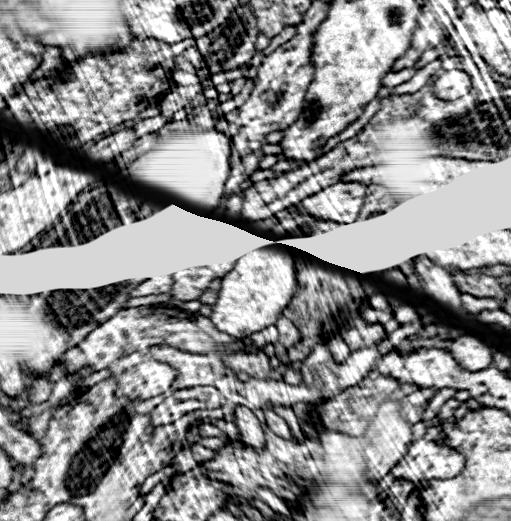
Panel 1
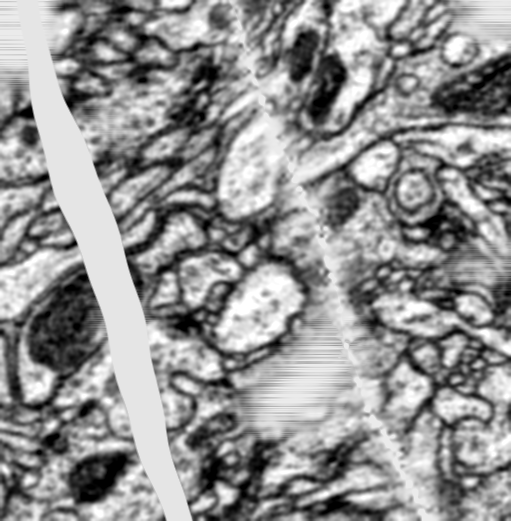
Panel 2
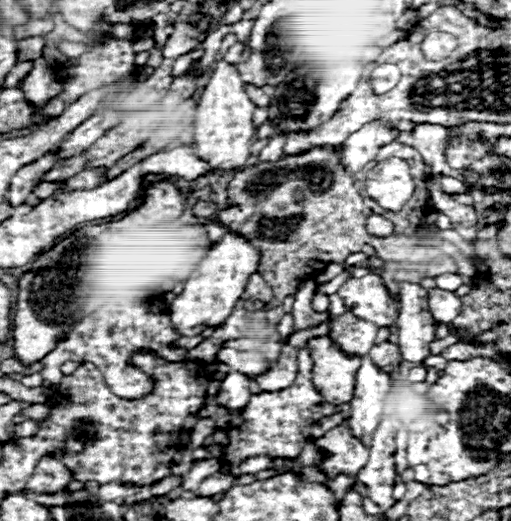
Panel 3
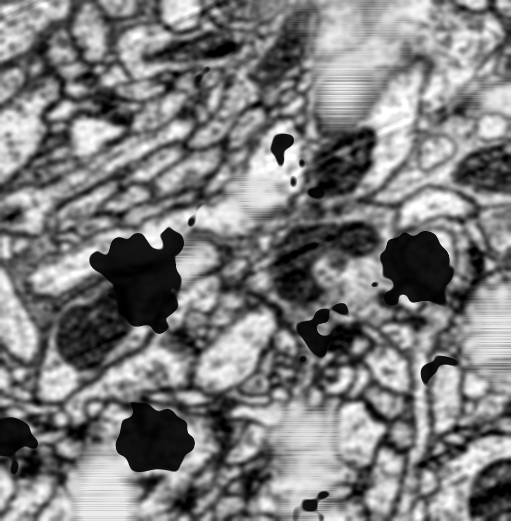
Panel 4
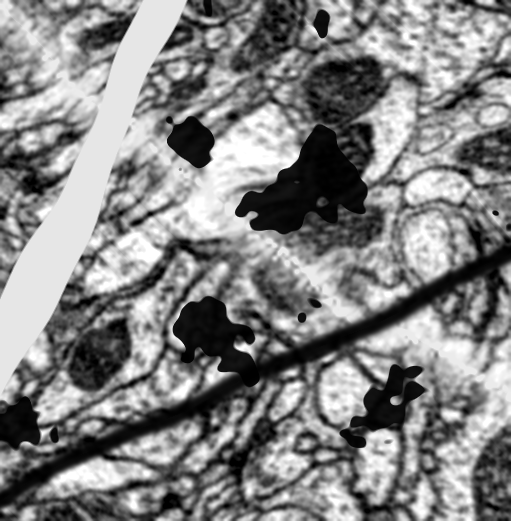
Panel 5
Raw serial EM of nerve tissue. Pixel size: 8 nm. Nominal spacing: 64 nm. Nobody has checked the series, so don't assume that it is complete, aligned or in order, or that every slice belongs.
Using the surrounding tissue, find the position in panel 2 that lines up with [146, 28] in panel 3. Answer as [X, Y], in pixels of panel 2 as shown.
[201, 61]

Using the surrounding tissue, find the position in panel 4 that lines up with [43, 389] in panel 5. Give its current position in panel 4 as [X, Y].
[36, 370]

